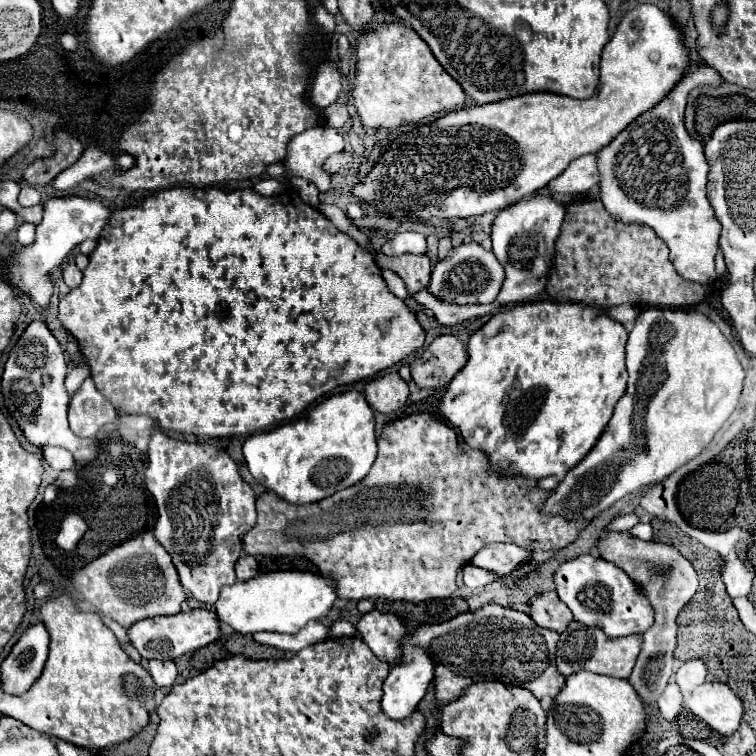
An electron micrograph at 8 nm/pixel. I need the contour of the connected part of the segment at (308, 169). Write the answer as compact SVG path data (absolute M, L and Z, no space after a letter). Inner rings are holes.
M314 126L290 138L284 158L288 176L298 176L316 184L320 192L330 188L330 174L324 170L324 160L344 150L344 138L330 126Z

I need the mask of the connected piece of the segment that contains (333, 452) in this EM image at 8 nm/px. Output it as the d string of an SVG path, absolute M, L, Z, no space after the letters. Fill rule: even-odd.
M348 390L344 394L334 394L314 406L306 416L282 424L280 428L262 431L246 438L244 458L250 474L266 490L276 492L290 504L310 504L332 496L338 490L354 486L360 482L374 464L376 458L376 436L374 436L374 412L370 410L364 394L358 390Z

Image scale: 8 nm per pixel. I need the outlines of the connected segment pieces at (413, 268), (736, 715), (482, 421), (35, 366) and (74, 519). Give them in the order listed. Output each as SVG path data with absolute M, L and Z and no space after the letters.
M373 249L372 255L380 268L390 268L404 280L410 294L416 294L428 286L432 266L430 266L430 258L426 254L420 254L420 256L404 254L404 256L388 258Z
M722 682L700 684L684 706L722 736L734 734L744 716L740 698Z
M540 300L540 302L522 304L522 306L514 306L510 310L498 312L480 330L476 330L470 336L470 340L468 340L468 362L452 378L452 382L446 386L446 394L442 396L442 400L438 404L440 416L446 418L452 426L460 428L462 440L470 448L478 448L478 450L486 452L486 456L490 460L490 466L496 472L510 474L510 476L522 476L522 478L534 478L534 480L540 480L540 478L546 478L546 476L564 478L566 472L570 468L574 468L590 452L590 448L596 444L598 436L602 434L602 430L606 428L606 424L612 416L612 410L614 410L616 402L626 392L626 380L628 380L628 374L626 374L626 340L628 340L628 332L624 330L624 326L620 322L614 322L602 310L582 306L582 304Z
M34 320L10 350L2 376L4 404L34 446L44 448L50 444L62 448L80 448L80 438L72 434L66 418L70 404L70 396L64 390L66 374L68 364L58 340L44 322Z
M68 514L62 524L60 524L60 530L56 534L56 544L70 544L70 546L76 546L78 540L84 536L84 532L88 530L88 524L84 522L82 516L78 514Z

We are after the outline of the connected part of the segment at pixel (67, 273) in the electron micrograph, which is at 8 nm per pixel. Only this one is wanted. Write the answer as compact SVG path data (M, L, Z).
M68 264L62 276L64 276L64 282L66 282L68 288L76 288L82 282L82 272L78 270L76 264Z

